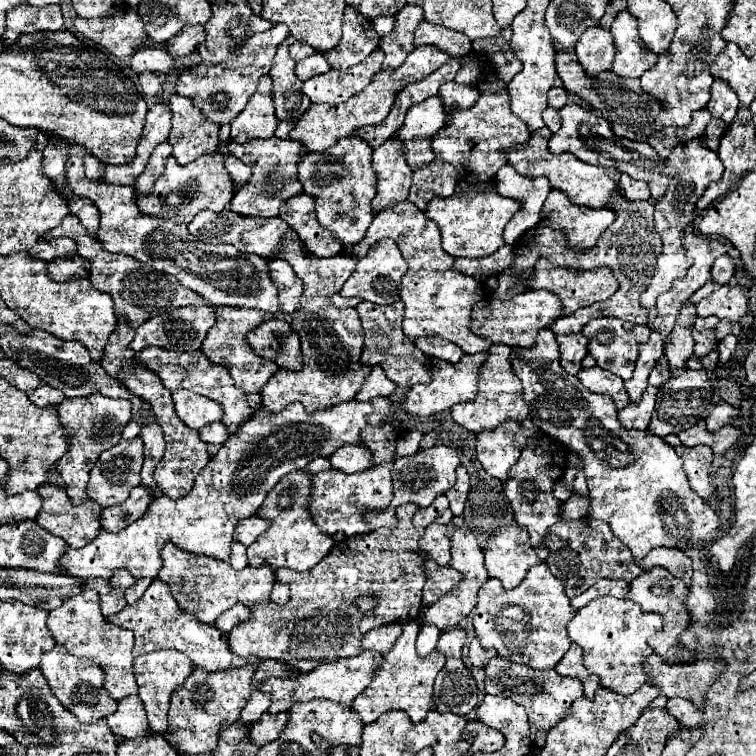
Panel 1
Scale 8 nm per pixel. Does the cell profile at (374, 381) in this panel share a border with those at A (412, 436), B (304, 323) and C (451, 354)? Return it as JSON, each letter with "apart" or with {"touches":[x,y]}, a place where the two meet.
{"A":"apart","B":{"touches":[362,384]},"C":"apart"}

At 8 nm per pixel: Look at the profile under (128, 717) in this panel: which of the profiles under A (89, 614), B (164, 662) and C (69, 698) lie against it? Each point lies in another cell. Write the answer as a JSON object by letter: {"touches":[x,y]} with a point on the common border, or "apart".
{"A":{"touches":[127,696]},"B":{"touches":[145,713]},"C":{"touches":[112,712]}}

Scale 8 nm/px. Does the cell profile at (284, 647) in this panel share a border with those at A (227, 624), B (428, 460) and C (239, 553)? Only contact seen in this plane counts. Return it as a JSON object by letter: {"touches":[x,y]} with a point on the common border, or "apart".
{"A":{"touches":[241,621]},"B":{"touches":[396,517]},"C":"apart"}

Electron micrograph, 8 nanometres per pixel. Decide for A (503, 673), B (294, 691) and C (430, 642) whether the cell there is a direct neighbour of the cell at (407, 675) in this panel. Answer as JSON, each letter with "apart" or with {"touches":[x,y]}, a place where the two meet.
{"A":"apart","B":{"touches":[369,683]},"C":{"touches":[416,646]}}

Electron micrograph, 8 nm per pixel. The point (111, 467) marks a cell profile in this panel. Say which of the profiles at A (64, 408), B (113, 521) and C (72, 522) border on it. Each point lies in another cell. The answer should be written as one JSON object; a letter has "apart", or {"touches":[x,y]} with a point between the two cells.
{"A":{"touches":[95,462]},"B":{"touches":[124,500]},"C":{"touches":[95,502]}}

